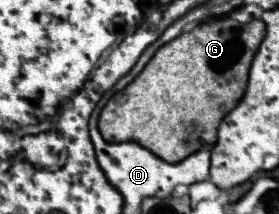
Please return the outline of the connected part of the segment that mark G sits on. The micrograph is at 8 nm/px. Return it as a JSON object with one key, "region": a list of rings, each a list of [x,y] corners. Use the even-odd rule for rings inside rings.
{"region":[[[225,16],[161,46],[143,72],[105,104],[97,124],[103,140],[137,142],[169,164],[185,160],[203,146],[215,146],[223,116],[243,98],[249,66],[263,36],[263,20],[241,24]]]}

